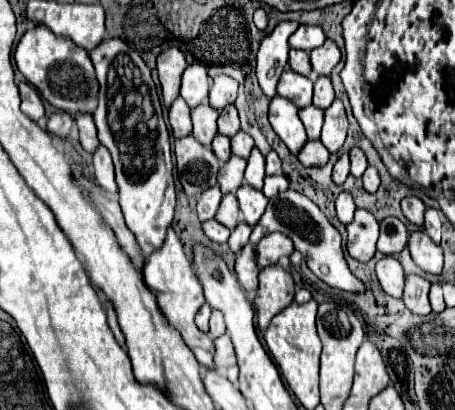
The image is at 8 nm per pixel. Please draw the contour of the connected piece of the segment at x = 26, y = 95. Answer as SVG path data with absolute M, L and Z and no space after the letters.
M27 82L19 84L19 92L21 92L21 110L33 120L43 118L45 110L43 110L43 100L41 100L39 92Z

